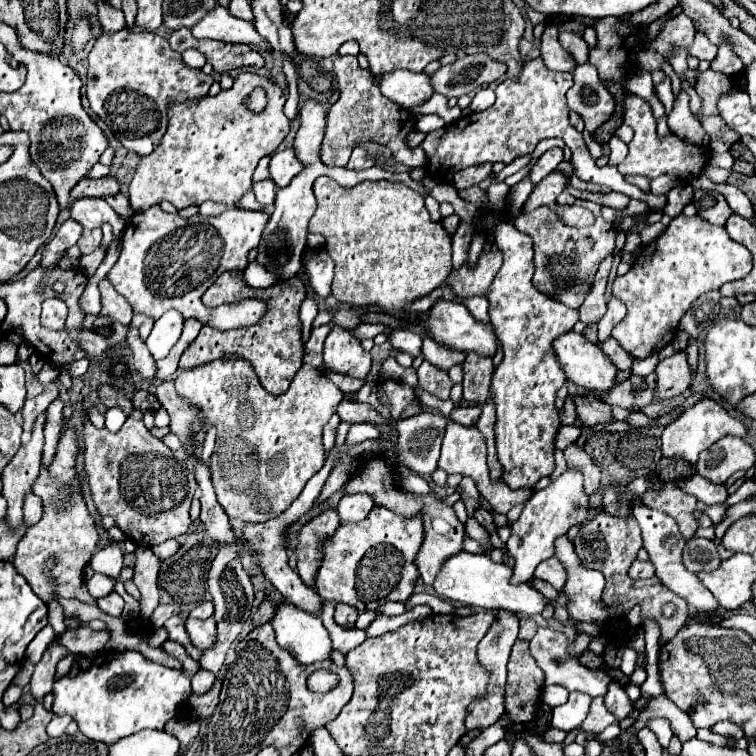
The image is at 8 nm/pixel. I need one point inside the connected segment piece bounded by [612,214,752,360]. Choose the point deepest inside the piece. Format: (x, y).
(691, 258)

